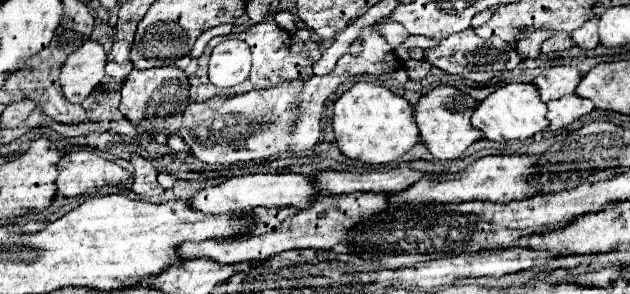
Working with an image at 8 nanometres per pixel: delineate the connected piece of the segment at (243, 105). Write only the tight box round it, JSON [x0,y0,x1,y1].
[178,29,403,165]

